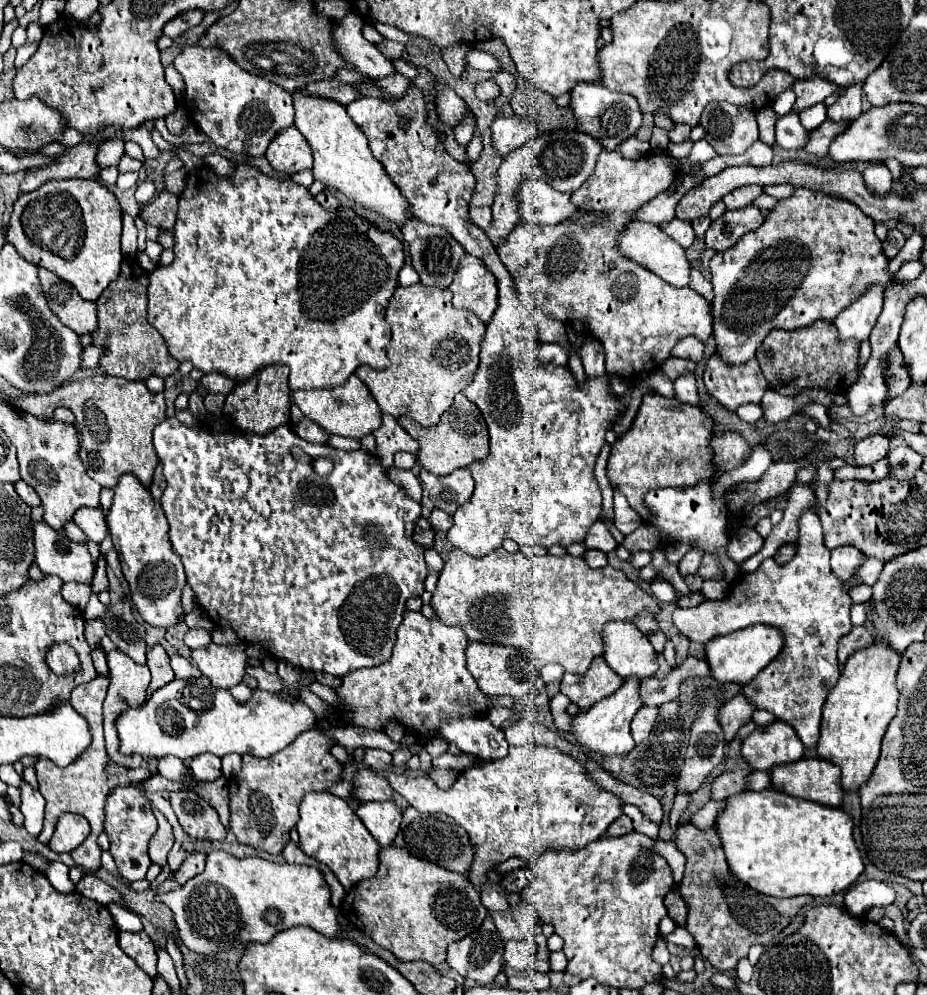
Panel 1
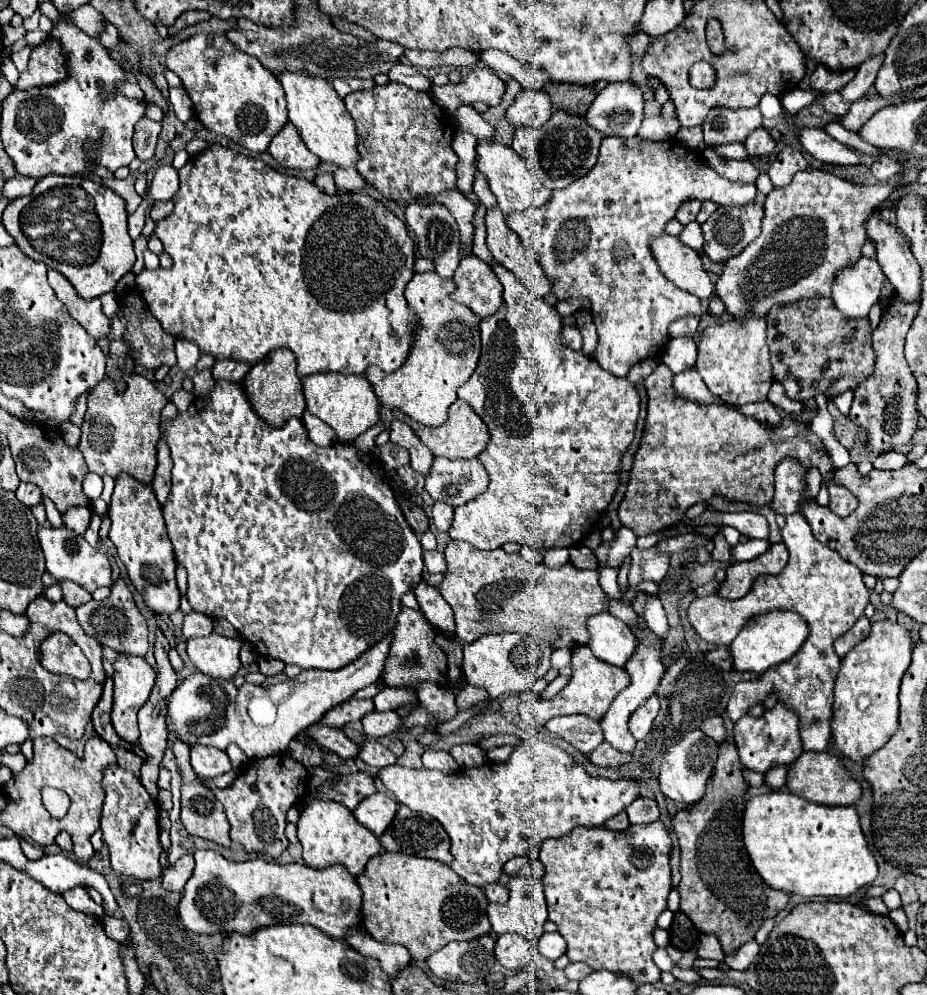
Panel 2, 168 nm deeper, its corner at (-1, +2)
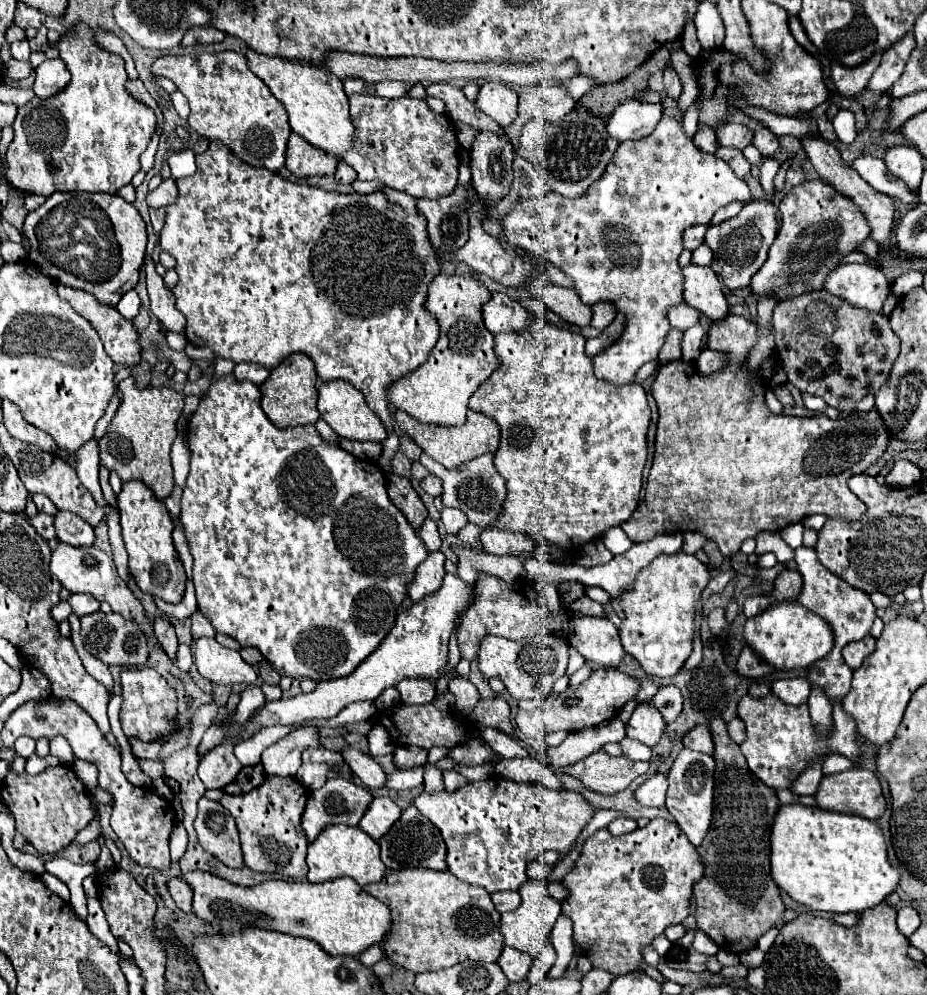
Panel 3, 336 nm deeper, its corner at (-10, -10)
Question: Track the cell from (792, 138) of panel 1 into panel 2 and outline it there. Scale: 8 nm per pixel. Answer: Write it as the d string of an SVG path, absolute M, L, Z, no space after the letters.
M797 128L799 144L817 160L829 164L859 164L859 156L833 140L821 128Z

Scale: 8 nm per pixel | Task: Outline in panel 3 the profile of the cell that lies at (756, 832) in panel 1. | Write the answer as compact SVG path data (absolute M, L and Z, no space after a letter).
M790 804L780 806L772 836L770 836L770 864L774 882L796 902L820 910L820 912L864 912L868 908L884 902L888 894L892 894L900 882L900 872L888 862L886 840L880 826L874 820L850 814L838 814L830 810L822 810L818 806Z

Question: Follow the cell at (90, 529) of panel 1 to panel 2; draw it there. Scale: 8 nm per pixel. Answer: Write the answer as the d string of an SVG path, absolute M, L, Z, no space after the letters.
M69 508L63 514L63 522L67 528L71 528L75 534L83 534L91 522L91 510L89 508Z

